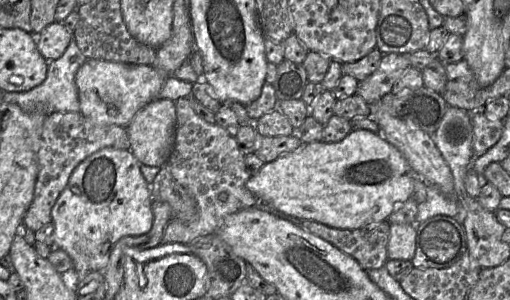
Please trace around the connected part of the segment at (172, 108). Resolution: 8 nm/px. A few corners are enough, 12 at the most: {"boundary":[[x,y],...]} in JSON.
{"boundary":[[156,99],[126,128],[140,164],[163,167],[176,106]]}

